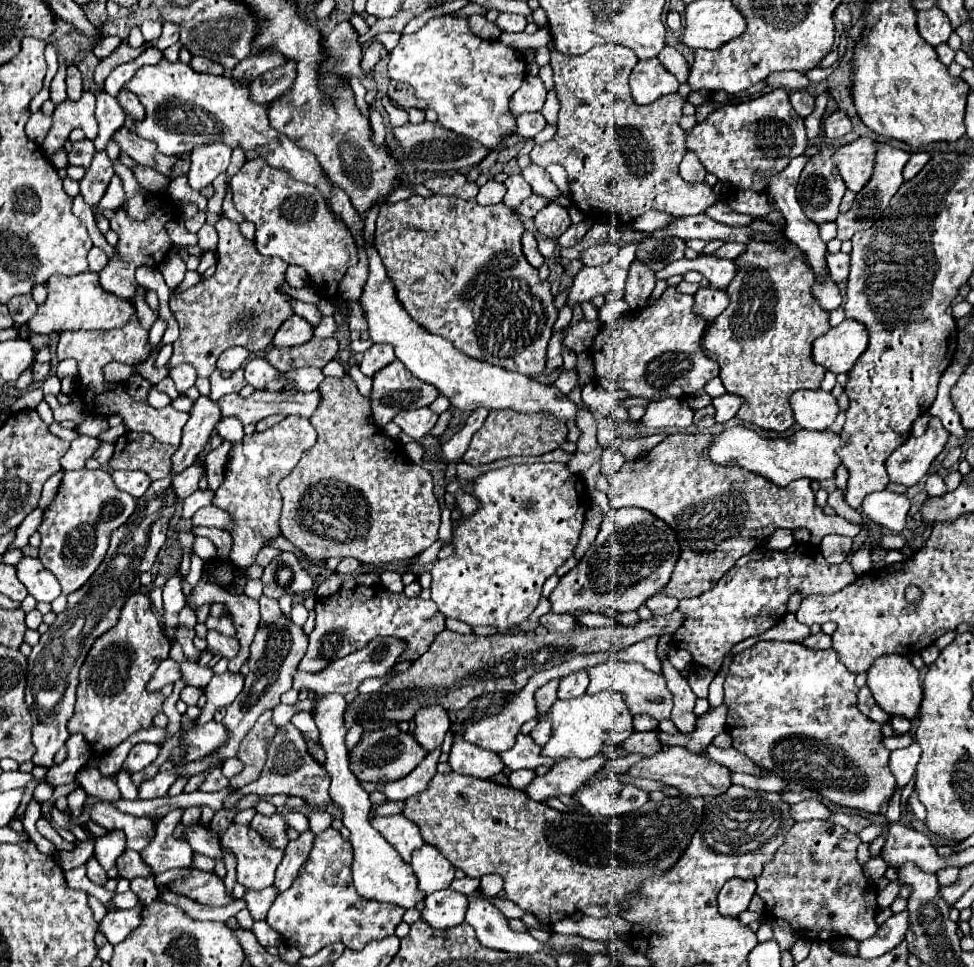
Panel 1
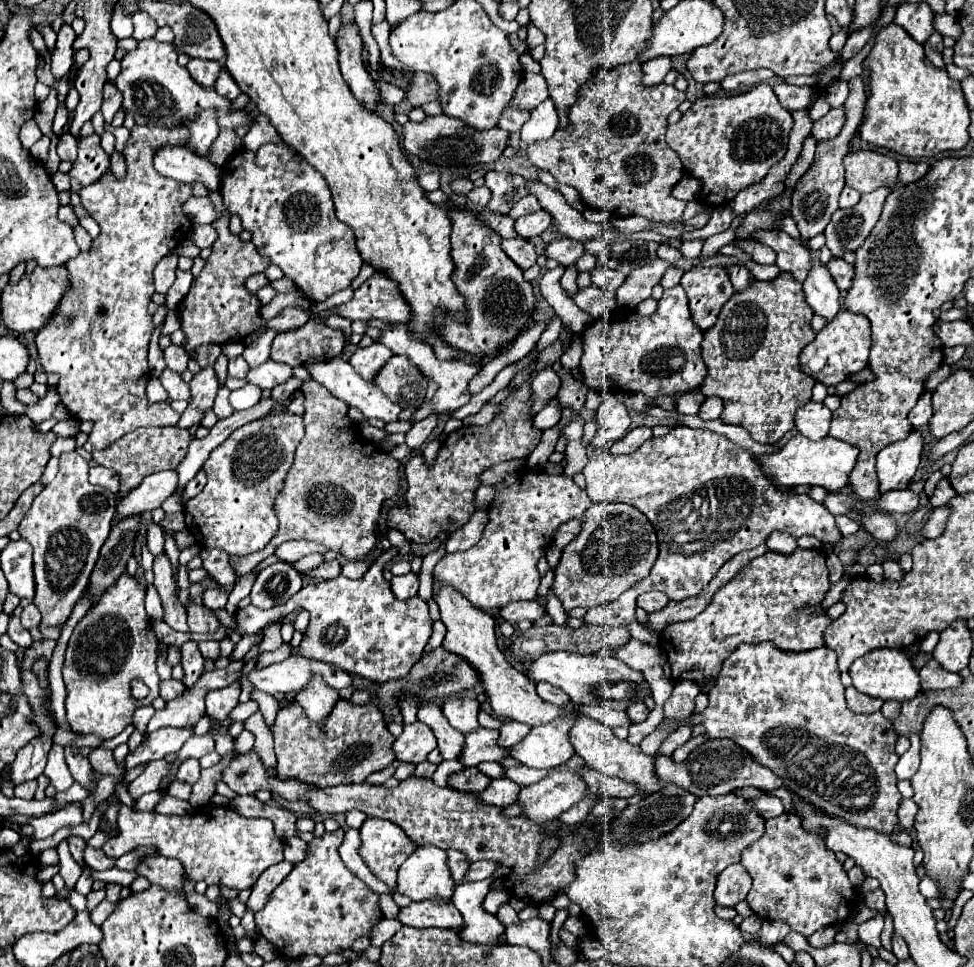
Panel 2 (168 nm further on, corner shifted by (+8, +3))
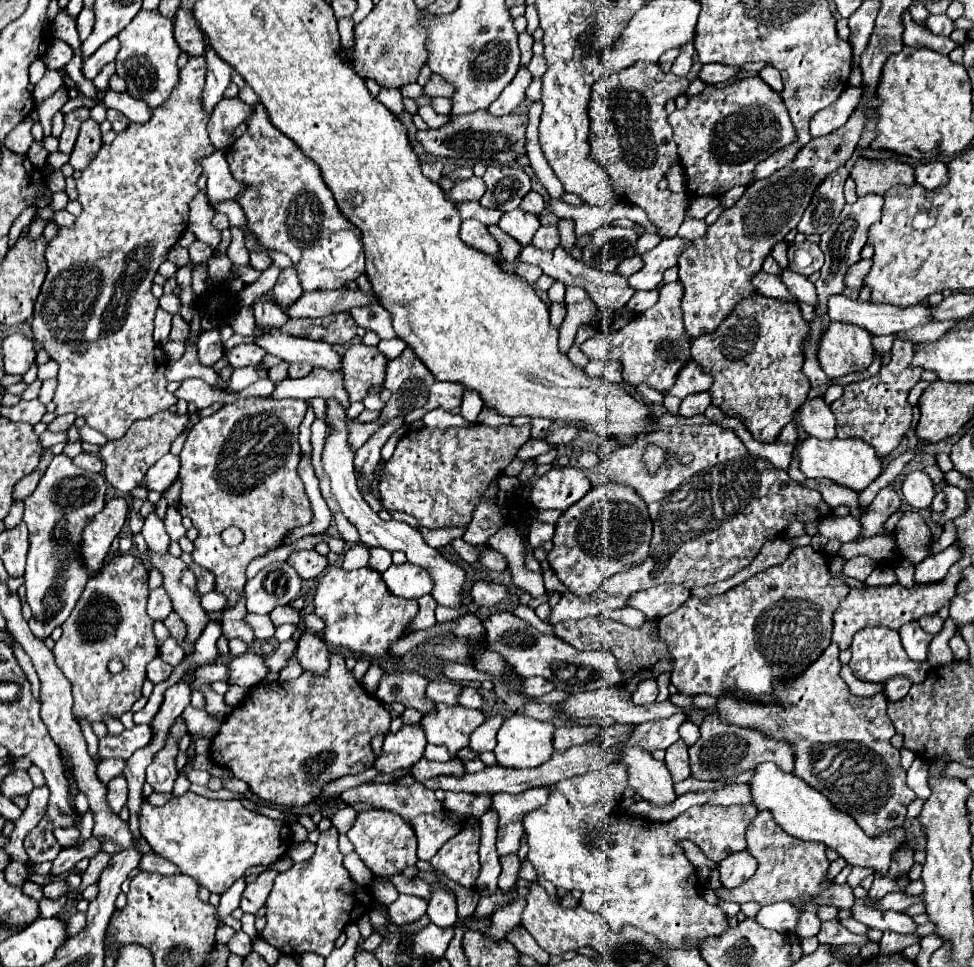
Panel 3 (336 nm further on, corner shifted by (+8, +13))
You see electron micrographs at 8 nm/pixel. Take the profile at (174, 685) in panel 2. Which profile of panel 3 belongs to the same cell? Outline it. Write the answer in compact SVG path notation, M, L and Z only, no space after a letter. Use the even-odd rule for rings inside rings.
M155 658L155 660L151 660L151 664L147 664L147 678L153 684L159 684L159 682L167 680L171 672L173 672L173 666L169 666L167 662L163 662L161 658Z

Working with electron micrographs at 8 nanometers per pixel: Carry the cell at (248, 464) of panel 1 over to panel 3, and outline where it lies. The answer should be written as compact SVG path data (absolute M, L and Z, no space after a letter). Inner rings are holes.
M249 396L245 400L237 400L225 404L215 414L201 418L195 428L187 434L185 446L181 450L181 516L191 518L193 526L199 530L199 536L193 542L193 562L207 568L215 576L215 592L227 598L223 610L233 608L243 592L243 584L247 582L245 568L251 560L265 556L269 550L281 546L285 536L299 526L307 526L313 520L311 502L305 494L303 482L297 474L297 464L301 458L299 450L299 424L307 412L305 400L273 400ZM227 526L237 526L245 534L245 542L235 548L229 548L221 540L221 532Z

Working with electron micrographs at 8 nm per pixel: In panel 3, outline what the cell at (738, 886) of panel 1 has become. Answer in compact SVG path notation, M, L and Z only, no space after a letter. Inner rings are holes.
M747 852L731 854L725 860L719 862L719 872L721 872L721 882L725 888L737 888L745 880L749 880L757 870L757 860Z

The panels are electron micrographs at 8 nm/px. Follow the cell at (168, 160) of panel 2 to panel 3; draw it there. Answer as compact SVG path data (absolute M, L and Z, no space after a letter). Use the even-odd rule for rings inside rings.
M217 150L215 154L211 154L211 158L203 158L201 166L203 166L203 174L209 180L207 196L213 206L225 200L237 200L237 196L247 188L243 182L231 176L223 150Z

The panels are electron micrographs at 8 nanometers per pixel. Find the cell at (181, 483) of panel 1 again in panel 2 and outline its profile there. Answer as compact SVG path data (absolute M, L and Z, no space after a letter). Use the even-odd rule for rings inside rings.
M167 470L159 474L147 476L133 492L129 492L117 506L117 518L125 518L131 514L141 514L145 510L155 510L167 500L177 488L177 472Z

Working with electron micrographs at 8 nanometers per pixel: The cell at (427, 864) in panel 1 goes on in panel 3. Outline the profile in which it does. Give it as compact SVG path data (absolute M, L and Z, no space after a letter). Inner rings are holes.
M433 888L433 896L427 908L427 916L431 918L431 922L443 930L453 928L453 924L457 922L457 906L455 906L455 898L439 888Z

